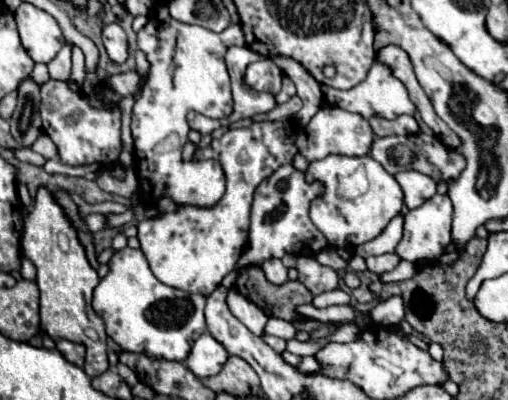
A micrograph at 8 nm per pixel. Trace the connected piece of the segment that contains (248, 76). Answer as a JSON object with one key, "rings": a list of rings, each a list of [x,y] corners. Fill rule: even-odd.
{"rings":[[[263,58],[257,62],[251,62],[247,66],[245,72],[245,82],[261,92],[269,92],[269,94],[277,94],[281,90],[281,82],[283,82],[283,72],[279,70],[279,66],[271,60],[271,58]]]}

